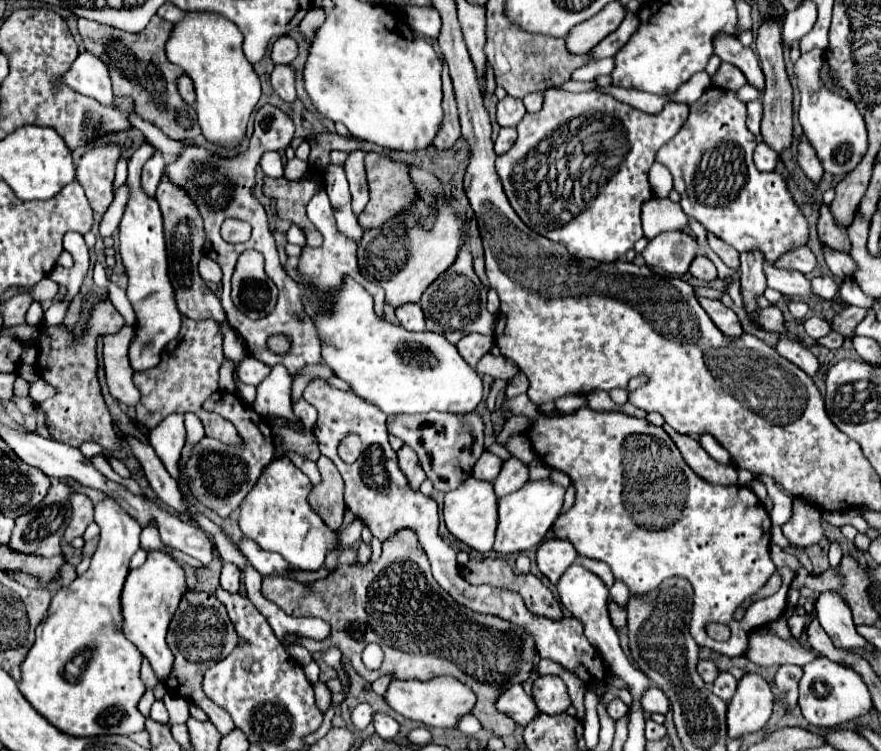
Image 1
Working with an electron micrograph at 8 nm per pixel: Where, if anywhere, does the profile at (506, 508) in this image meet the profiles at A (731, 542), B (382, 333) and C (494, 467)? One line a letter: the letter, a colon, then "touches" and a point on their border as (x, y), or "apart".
A: touches (555, 521)
B: apart
C: apart

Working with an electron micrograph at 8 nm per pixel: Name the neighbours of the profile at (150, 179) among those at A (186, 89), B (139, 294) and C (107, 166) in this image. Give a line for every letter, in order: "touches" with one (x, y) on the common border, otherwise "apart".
A: apart
B: touches (140, 177)
C: apart

